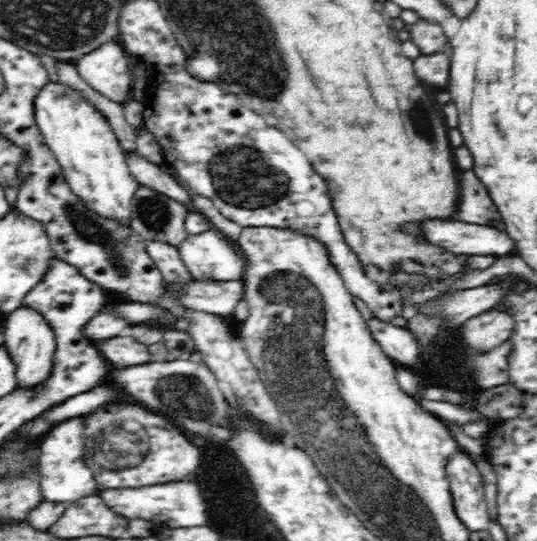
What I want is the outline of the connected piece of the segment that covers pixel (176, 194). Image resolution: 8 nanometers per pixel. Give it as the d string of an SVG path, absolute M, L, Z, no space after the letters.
M136 151L125 152L124 155L129 170L140 185L148 186L185 206L191 204L191 196L189 196L191 191L181 187L171 175L161 171L161 165L150 162Z

